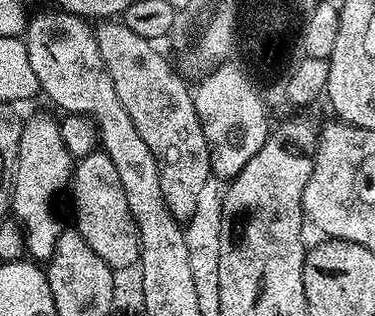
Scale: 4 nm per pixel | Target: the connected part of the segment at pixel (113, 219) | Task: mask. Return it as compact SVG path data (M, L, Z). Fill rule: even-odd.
M96 150L82 157L74 165L69 185L69 197L75 207L74 231L85 238L93 254L107 263L112 270L134 269L139 263L139 231L129 214L129 202L125 202L125 186L117 175L117 166L106 152Z

